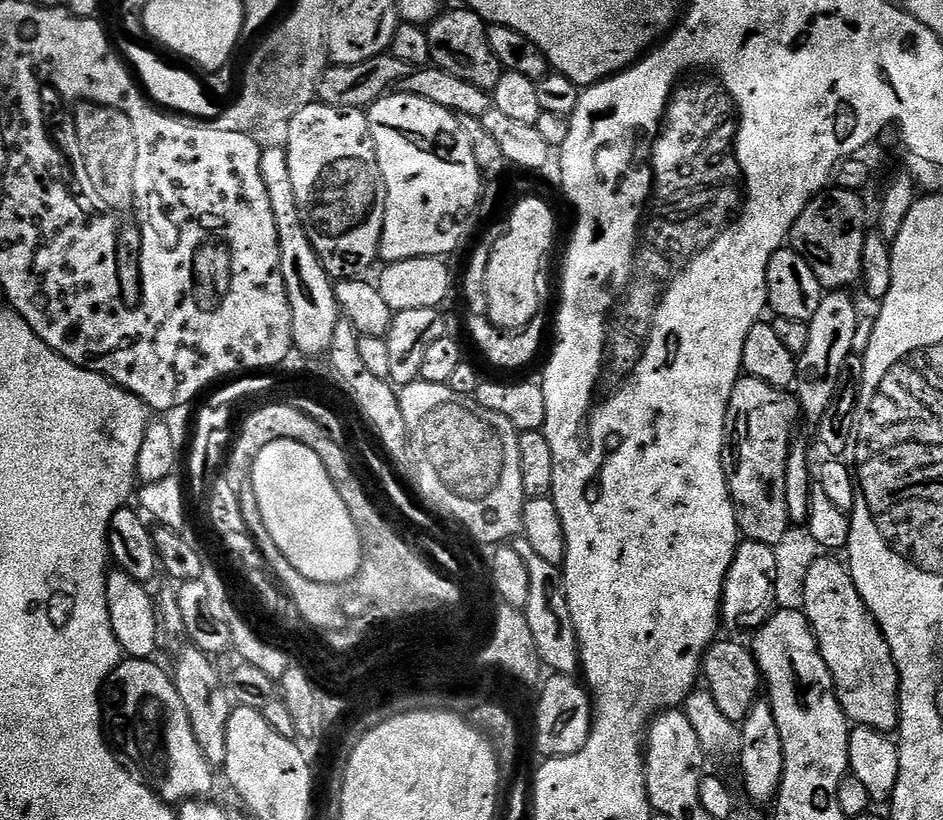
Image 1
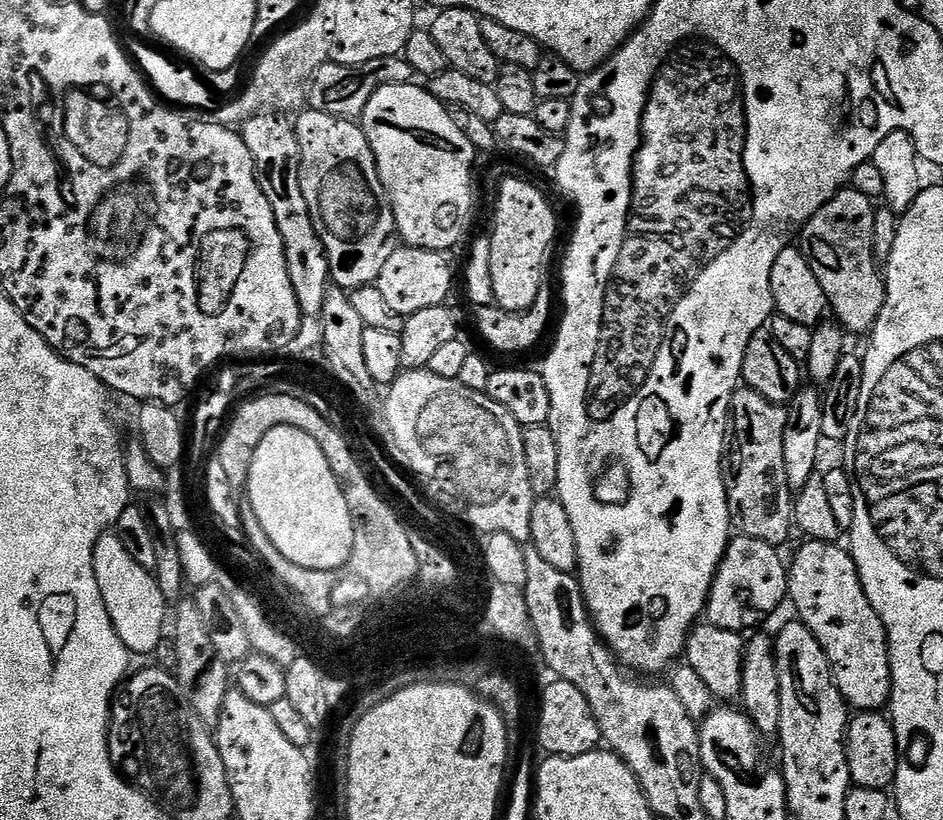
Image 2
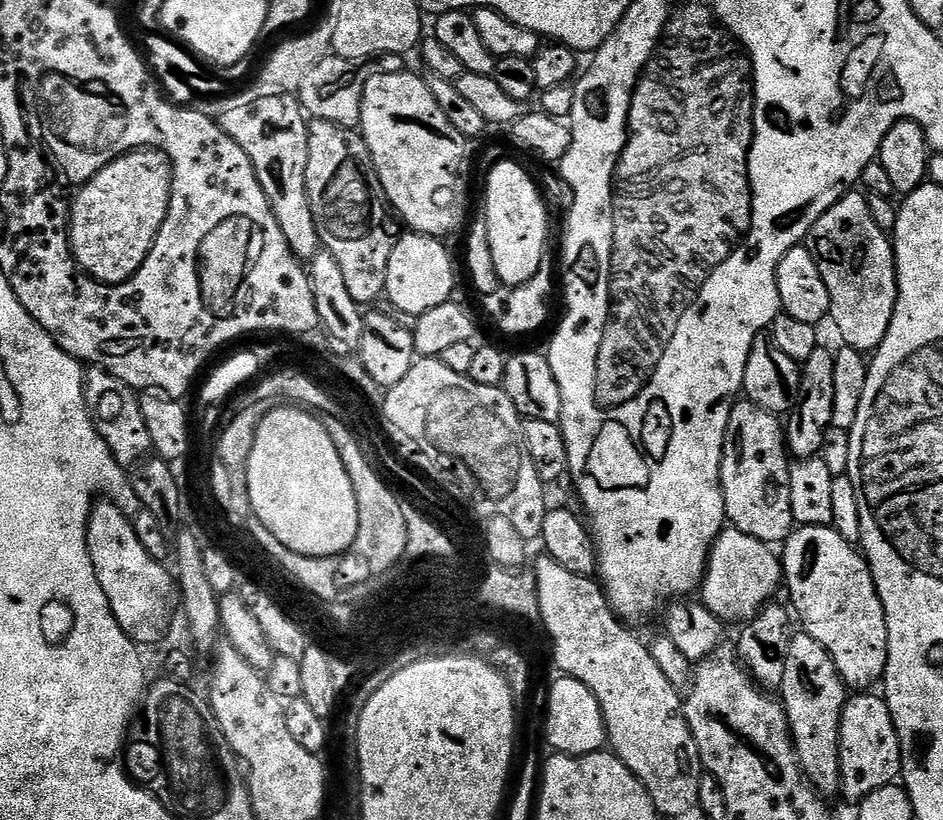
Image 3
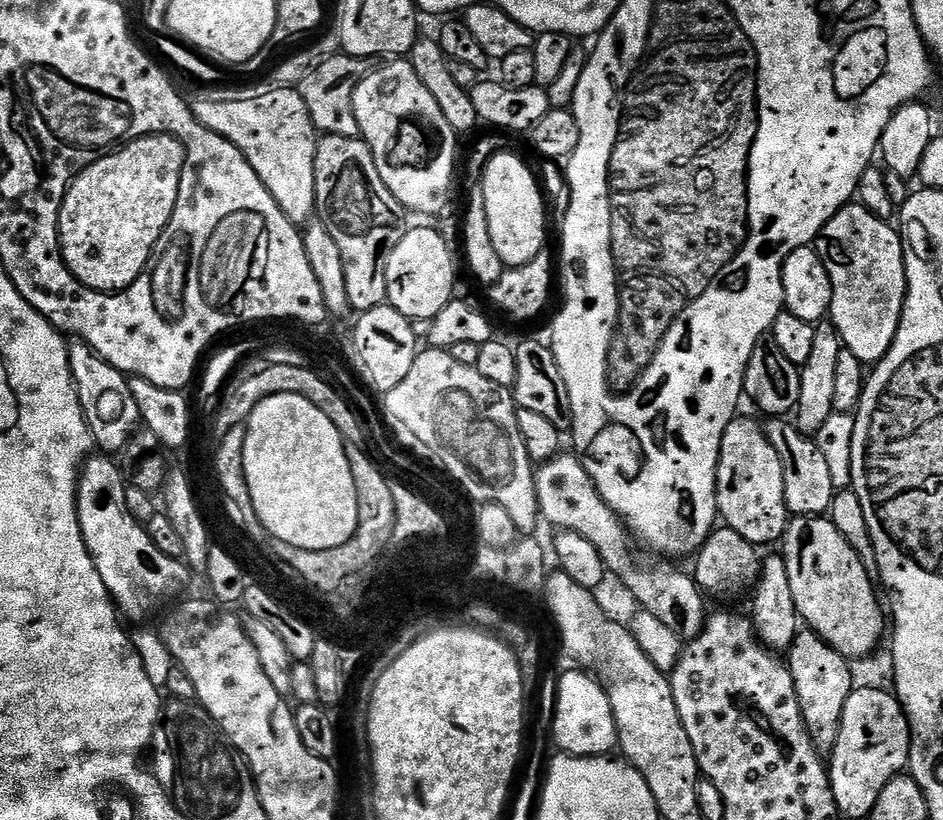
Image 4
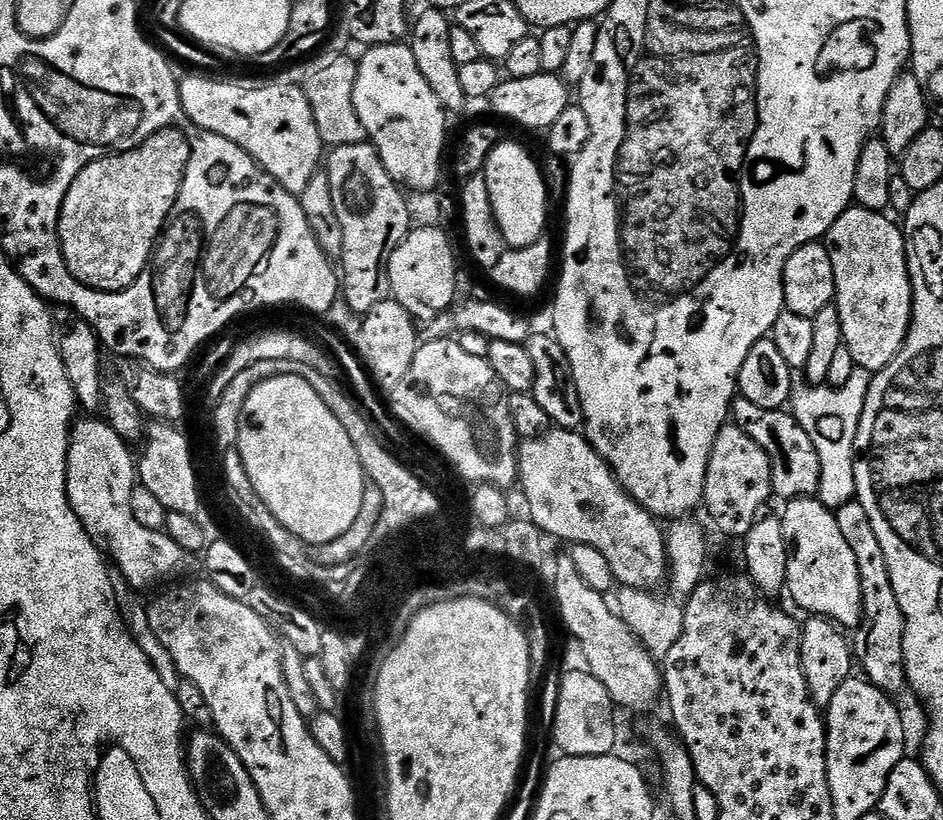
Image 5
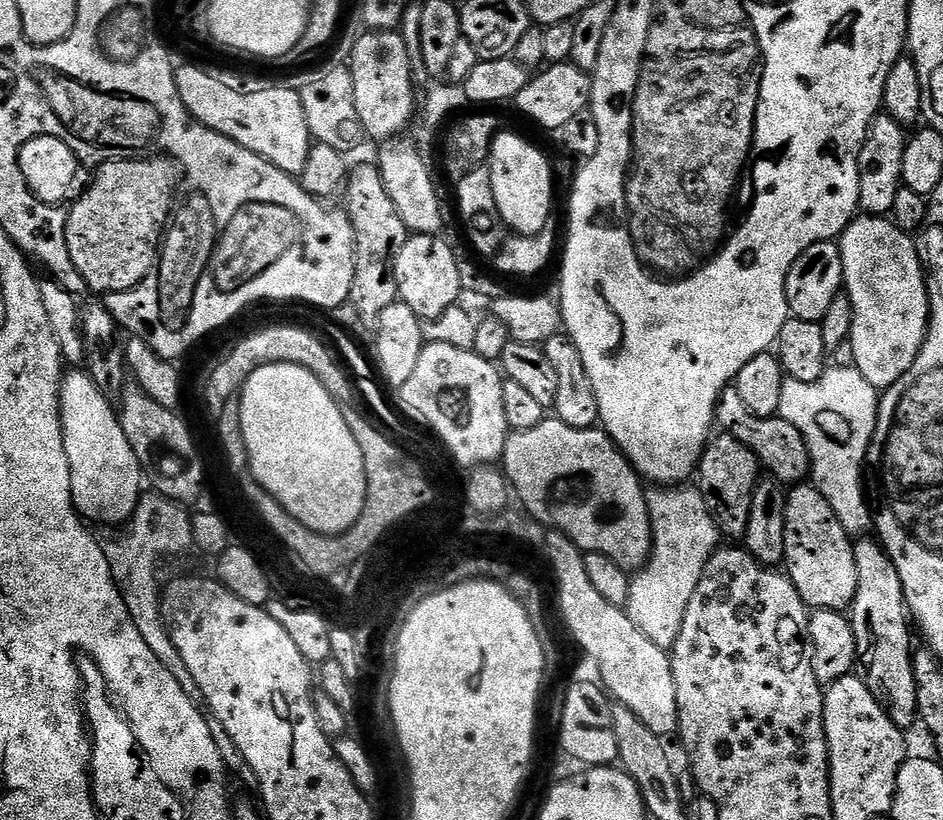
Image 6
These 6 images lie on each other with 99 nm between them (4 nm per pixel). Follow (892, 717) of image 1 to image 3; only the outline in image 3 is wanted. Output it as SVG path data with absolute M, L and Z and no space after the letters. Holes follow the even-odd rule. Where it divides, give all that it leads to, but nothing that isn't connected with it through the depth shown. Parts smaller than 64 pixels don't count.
M796 526L782 545L782 563L783 583L786 588L788 584L788 596L793 604L791 607L794 612L796 607L796 612L804 623L801 624L803 631L828 651L845 689L868 690L871 689L868 688L871 684L879 685L884 679L888 661L888 631L886 614L872 582L868 561L853 545L846 543L831 526Z

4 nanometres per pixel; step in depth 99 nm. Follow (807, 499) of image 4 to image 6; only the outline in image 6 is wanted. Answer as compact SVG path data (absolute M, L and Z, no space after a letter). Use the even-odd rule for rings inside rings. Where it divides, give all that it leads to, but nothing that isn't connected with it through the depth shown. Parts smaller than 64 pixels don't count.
M729 386L724 389L720 395L720 401L716 403L716 424L719 425L727 435L738 438L760 459L761 465L768 468L773 477L781 485L795 486L801 482L807 481L810 476L812 459L808 453L806 442L798 430L790 421L783 420L780 415L775 416L755 416L742 402L735 386Z

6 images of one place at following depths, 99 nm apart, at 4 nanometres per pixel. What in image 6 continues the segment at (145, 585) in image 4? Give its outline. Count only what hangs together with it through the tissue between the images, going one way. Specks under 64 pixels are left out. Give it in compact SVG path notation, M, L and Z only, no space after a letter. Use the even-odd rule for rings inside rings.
M72 370L60 381L62 442L70 462L72 505L85 521L120 526L131 520L142 489L142 469L120 425L113 401L107 400L84 370Z

